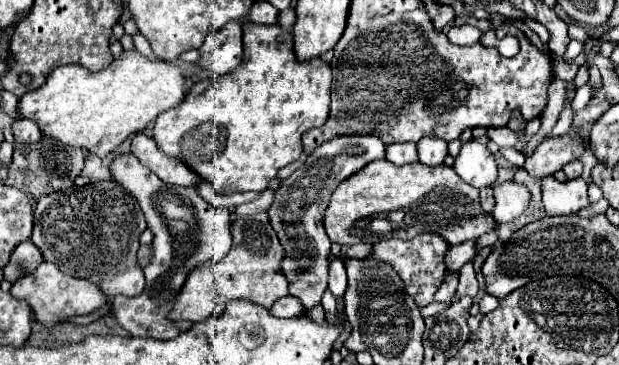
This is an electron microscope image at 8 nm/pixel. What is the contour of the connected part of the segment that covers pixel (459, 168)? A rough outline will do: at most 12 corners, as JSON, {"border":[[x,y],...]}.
{"border":[[477,141],[463,145],[453,167],[477,189],[493,187],[497,163]]}

